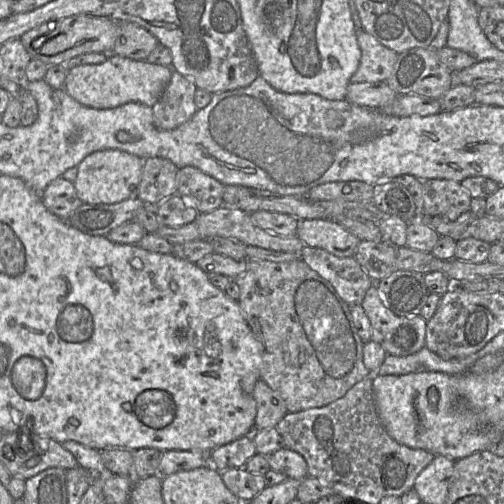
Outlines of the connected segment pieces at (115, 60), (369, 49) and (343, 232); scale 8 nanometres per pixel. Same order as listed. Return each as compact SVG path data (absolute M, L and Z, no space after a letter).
M110 54L103 63L79 65L68 70L64 89L79 103L96 109L111 109L130 102L152 107L170 82L172 72L169 66Z
M362 28L357 29L356 35L361 58L350 81L354 83L385 81L394 69L398 54L379 43Z
M300 220L297 237L306 245L337 257L354 257L360 240L334 220Z

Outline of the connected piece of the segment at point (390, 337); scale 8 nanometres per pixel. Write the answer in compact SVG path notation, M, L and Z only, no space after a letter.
M376 286L367 290L361 305L370 321L371 340L380 344L388 355L408 356L425 346L427 321L420 315L407 318L395 315L384 305Z

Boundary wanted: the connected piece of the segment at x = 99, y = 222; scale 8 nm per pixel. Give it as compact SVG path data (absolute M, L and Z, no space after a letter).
M137 196L114 204L82 203L64 220L73 228L93 236L105 236L114 228L134 219L144 202Z

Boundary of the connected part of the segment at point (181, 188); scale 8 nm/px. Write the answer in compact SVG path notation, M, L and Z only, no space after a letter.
M193 166L178 172L177 194L188 200L199 213L206 213L224 205L224 184Z

